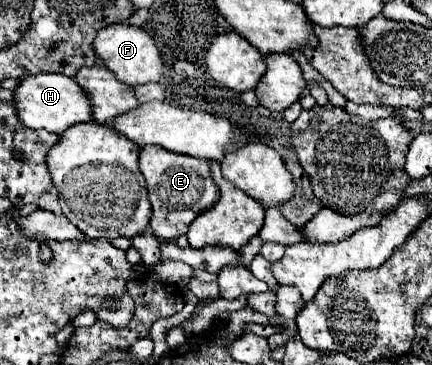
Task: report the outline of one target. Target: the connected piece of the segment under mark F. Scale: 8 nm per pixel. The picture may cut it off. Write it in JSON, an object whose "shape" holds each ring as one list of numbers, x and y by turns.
{"shape":[[115,24,115,26,107,26,103,30,99,30,99,34,95,36,95,52,99,58,103,58,105,66,117,76,119,82,127,84,127,86,139,86,139,84,147,84,147,82,159,82,159,78,163,76,163,58,161,52,157,50,153,38,137,26,129,26,129,24]]}

